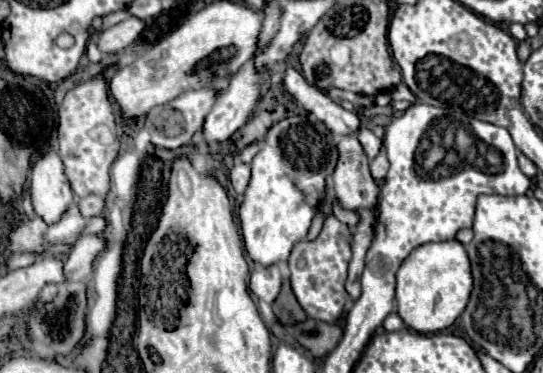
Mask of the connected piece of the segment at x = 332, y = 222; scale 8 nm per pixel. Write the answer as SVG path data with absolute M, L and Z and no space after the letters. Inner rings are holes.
M330 215L330 217L326 217L324 227L316 241L300 241L292 249L292 255L288 261L290 271L292 271L292 275L290 275L292 291L298 299L298 303L302 305L302 309L306 311L306 315L312 319L336 323L344 313L344 305L348 299L348 293L344 291L344 281L346 281L348 263L352 257L348 233L350 233L348 227ZM300 259L306 261L304 267L298 267Z

